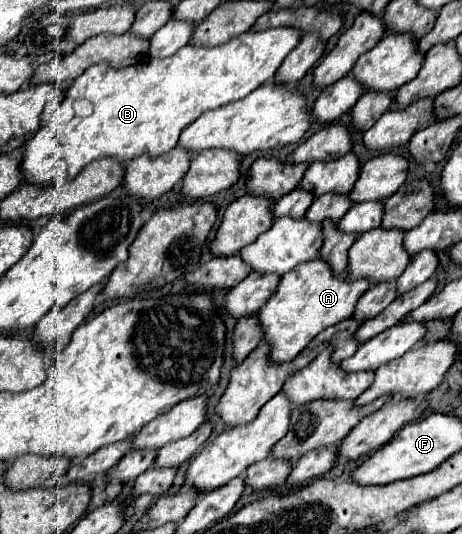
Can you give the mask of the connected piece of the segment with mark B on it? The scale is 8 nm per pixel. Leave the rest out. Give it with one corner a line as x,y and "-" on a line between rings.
279,26
279,28
271,28
271,30
259,30
259,32
247,30
247,32
243,32
241,36
235,36
233,40
229,40
229,42
225,42
225,44
221,44
221,46
213,46
213,48
209,48
209,46
197,46
197,44
187,44
187,46
183,46
181,50
177,50
173,56
167,56
167,58
151,58
151,60
147,60
147,62
143,62
143,64
135,64
135,66
127,66
127,68
113,68
113,66
109,66
107,62
99,62
99,64
87,68
87,70
69,86
65,100
59,104
59,108
57,108
57,112
53,114
53,118
49,120
49,124
45,124
45,126
25,144
25,154
23,154
23,162
21,162
21,172
23,172
23,176
25,176
25,182
29,182
29,184
37,184
37,182
39,182
39,186
51,186
53,182
57,184
57,182
63,182
65,178
73,180
87,164
91,164
93,160
99,160
99,158
117,158
119,162
129,162
129,160
133,160
133,158
137,158
137,156
143,156
143,154
147,154
147,156
161,156
161,154
169,152
171,148
177,146
177,140
179,140
181,132
183,132
189,124
193,124
203,112
215,110
215,108
225,106
225,104
235,102
235,100
241,100
241,98
245,98
249,92
253,92
255,88
259,88
261,84
265,84
267,80
271,80
271,78
277,74
277,70
279,70
281,62
285,60
285,56
287,56
299,42
301,42
301,30
291,28
291,26

